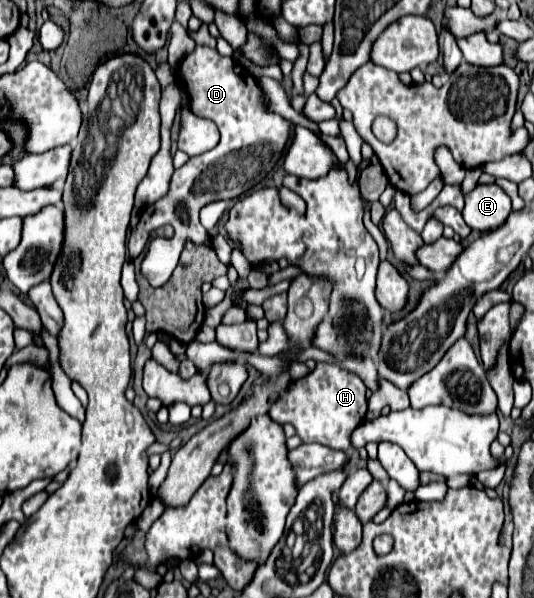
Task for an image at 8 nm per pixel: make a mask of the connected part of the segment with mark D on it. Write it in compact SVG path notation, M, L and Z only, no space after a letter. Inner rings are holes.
M196 46L192 54L188 54L180 66L178 72L180 82L190 94L192 100L192 112L200 118L212 120L220 130L220 142L214 150L190 158L182 168L178 168L172 176L170 192L160 198L156 204L146 206L140 212L140 224L132 230L128 238L128 254L130 260L134 260L150 240L150 234L170 224L174 228L174 262L168 262L166 280L172 276L174 268L178 266L180 254L184 250L184 244L190 240L194 244L206 244L210 240L208 230L200 224L198 212L202 206L214 202L214 200L232 200L240 194L248 192L252 188L252 172L270 172L276 162L280 160L284 148L288 146L290 134L292 134L292 122L284 120L280 114L270 112L268 104L262 96L262 88L258 80L244 70L234 58L224 58L212 48ZM176 202L186 202L190 212L190 224L184 226L176 216Z

